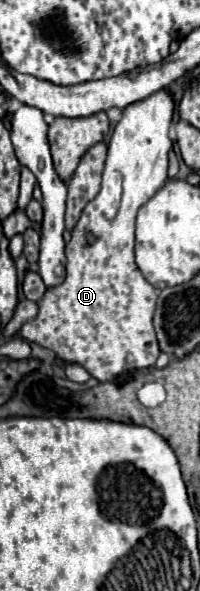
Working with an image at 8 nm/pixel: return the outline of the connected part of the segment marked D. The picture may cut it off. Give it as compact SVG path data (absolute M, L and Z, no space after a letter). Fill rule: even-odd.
M160 90L142 102L134 102L124 108L122 120L116 124L110 144L108 158L102 174L102 188L94 200L90 200L66 244L66 278L54 288L46 288L38 300L38 316L26 322L20 330L24 340L36 342L48 350L54 350L62 360L84 366L98 382L110 382L118 374L150 368L160 356L156 332L152 326L156 288L140 274L134 262L134 222L136 212L144 206L168 180L168 152L172 140L168 136L174 114L174 102L168 90Z

